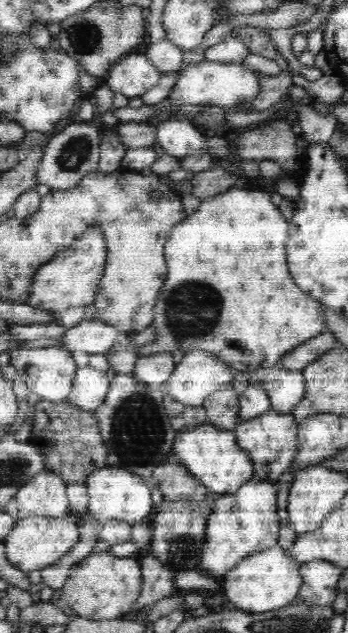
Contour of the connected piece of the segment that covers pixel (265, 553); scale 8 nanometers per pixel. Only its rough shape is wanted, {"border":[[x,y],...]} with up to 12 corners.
{"border":[[278,544],[222,577],[236,608],[262,613],[299,600],[300,564]]}

